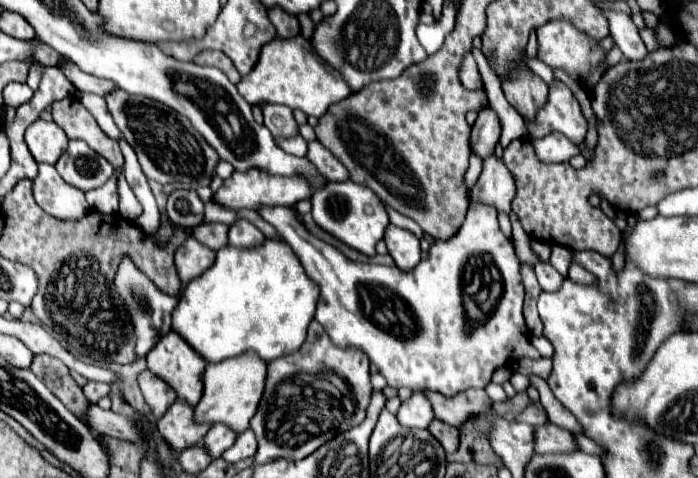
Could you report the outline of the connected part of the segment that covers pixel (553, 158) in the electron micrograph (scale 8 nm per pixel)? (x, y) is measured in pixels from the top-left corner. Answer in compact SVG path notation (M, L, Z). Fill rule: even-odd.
M548 133L542 139L530 139L530 143L542 163L562 163L578 155L578 147L570 143L570 139L566 139L562 133Z

